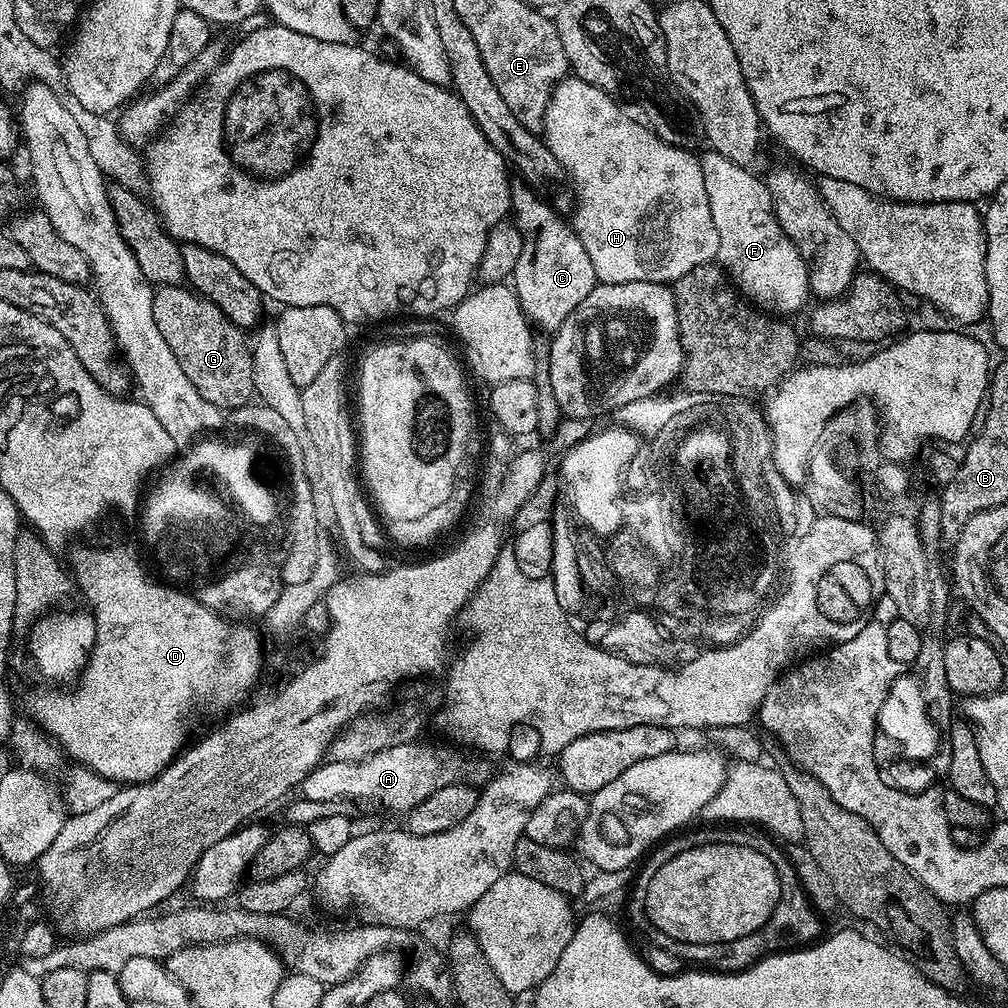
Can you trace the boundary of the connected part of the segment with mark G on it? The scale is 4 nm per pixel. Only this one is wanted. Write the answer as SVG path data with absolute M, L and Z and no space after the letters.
M165 284L157 287L152 297L158 334L162 334L170 350L174 350L178 366L182 366L186 378L190 378L194 390L198 390L206 402L214 402L214 406L221 410L235 410L249 403L256 387L250 344L242 329L230 322L230 318L226 318L214 302L192 291L191 287Z

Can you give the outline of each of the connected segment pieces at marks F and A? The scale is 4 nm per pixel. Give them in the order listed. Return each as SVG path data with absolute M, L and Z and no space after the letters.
M711 148L703 155L700 154L698 159L702 166L710 210L714 215L714 226L718 230L717 261L720 266L732 280L733 285L759 309L772 314L798 311L807 300L810 300L808 261L804 259L798 246L794 246L794 242L786 238L782 226L778 226L767 183L752 173L749 167L740 166Z
M422 743L390 746L362 761L329 759L320 763L300 783L299 791L311 801L361 800L364 804L381 804L392 812L406 814L414 806L418 806L418 802L426 802L430 794L457 783L461 779L460 771L464 768L464 760L455 752L455 747L443 748L440 744Z

